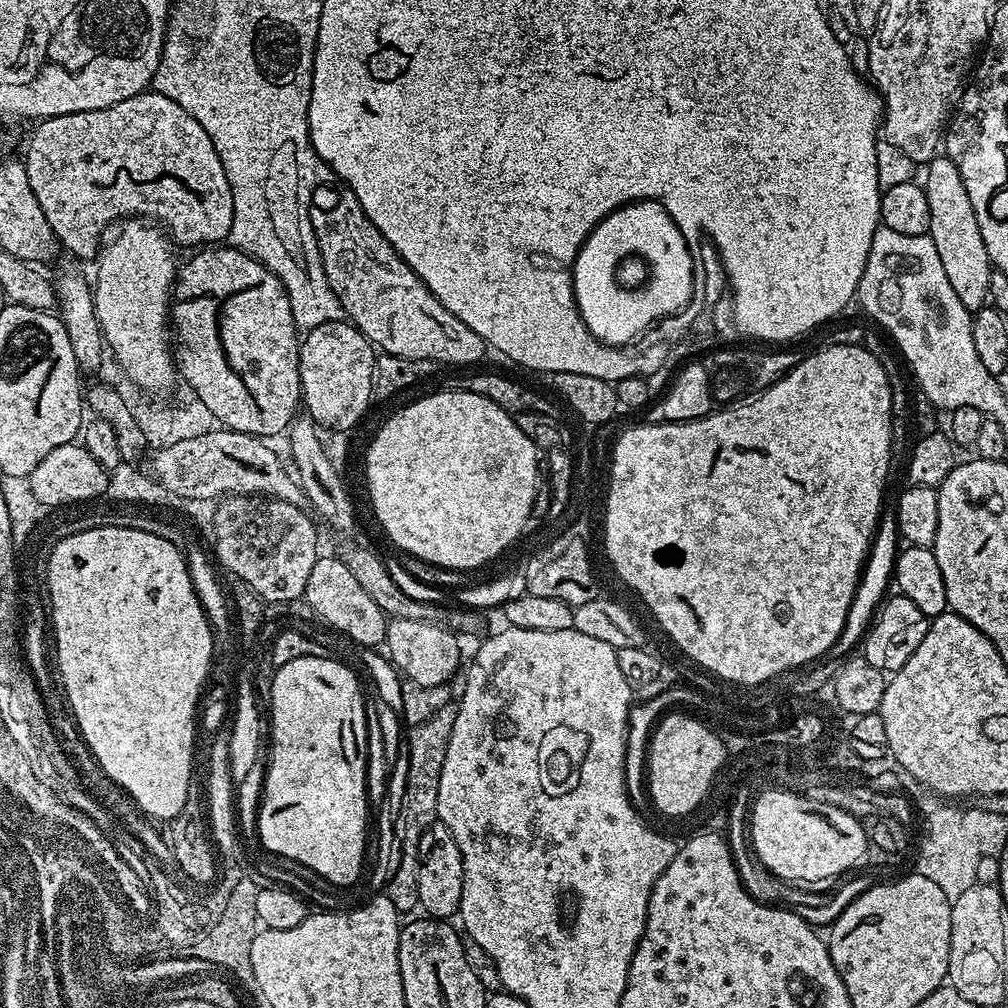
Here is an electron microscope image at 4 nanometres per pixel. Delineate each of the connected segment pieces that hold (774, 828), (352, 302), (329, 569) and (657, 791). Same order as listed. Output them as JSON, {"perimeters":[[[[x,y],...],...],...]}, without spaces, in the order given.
{"perimeters":[[[[765,790],[759,797],[757,797],[750,808],[750,839],[752,847],[755,848],[758,858],[763,864],[767,866],[776,876],[785,882],[793,882],[792,880],[828,880],[831,876],[843,877],[844,871],[847,868],[852,868],[860,859],[865,858],[866,853],[869,851],[869,833],[866,831],[865,825],[862,826],[861,821],[855,815],[848,813],[838,806],[823,804],[820,801],[810,801],[806,798],[799,797],[798,794],[788,793],[772,793]]],[[[344,190],[329,208],[316,206],[311,209],[311,213],[322,266],[338,302],[342,302],[344,315],[381,353],[408,359],[432,359],[441,366],[476,364],[483,358],[484,352],[486,353],[484,339],[474,334],[474,330],[470,330],[466,322],[450,314],[450,310],[446,310],[442,302],[438,302],[438,298],[425,286],[422,278],[418,278],[412,267],[396,253],[394,246],[386,242],[378,226],[370,222],[351,190]]],[[[317,555],[314,562],[314,570],[310,570],[310,578],[306,578],[306,590],[302,600],[303,603],[308,603],[308,608],[314,615],[321,616],[329,624],[329,629],[338,630],[343,635],[348,635],[355,644],[365,646],[380,646],[384,644],[384,636],[388,633],[386,615],[374,602],[373,598],[370,598],[365,590],[362,590],[361,583],[350,574],[350,570],[346,570],[346,566],[340,560],[339,555]]],[[[668,716],[655,725],[647,742],[646,757],[646,790],[652,795],[656,808],[661,817],[666,818],[669,812],[683,812],[692,807],[703,796],[708,779],[716,773],[716,765],[722,762],[722,744],[714,739],[714,734],[706,731],[706,726],[700,718],[692,716]]]]}

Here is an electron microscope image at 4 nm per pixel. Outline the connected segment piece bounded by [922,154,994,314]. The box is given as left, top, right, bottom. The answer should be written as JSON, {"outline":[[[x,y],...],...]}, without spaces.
{"outline":[[[937,154],[929,160],[926,171],[922,187],[930,202],[927,235],[938,250],[938,258],[942,258],[942,267],[946,269],[946,278],[950,278],[950,286],[954,286],[954,294],[958,294],[962,306],[975,314],[989,303],[988,283],[994,269],[986,254],[986,242],[982,242],[982,230],[978,230],[974,206],[970,206],[970,194],[966,194],[962,174],[958,174],[958,168],[947,154]]]}

